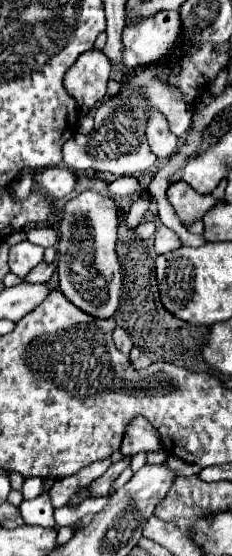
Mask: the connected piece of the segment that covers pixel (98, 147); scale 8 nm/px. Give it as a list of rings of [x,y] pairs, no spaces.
[[[155,66],[147,68],[145,72],[133,70],[133,78],[123,84],[123,90],[119,96],[109,98],[95,110],[95,128],[91,134],[81,136],[75,134],[67,144],[63,144],[63,164],[71,170],[97,170],[97,172],[111,172],[113,176],[139,176],[145,170],[149,170],[157,156],[149,150],[149,144],[145,140],[145,108],[143,100],[151,100],[167,118],[171,132],[175,136],[183,136],[191,124],[193,110],[191,106],[181,98],[179,90],[167,88],[163,84],[163,74],[167,70],[161,66],[161,70],[155,70]]]

